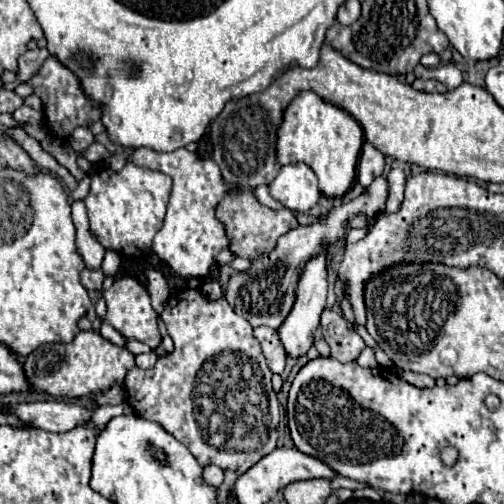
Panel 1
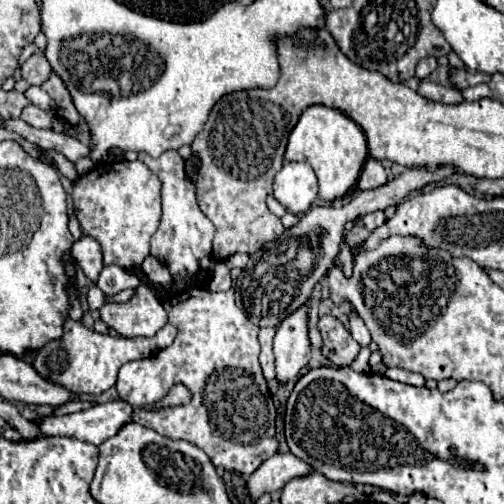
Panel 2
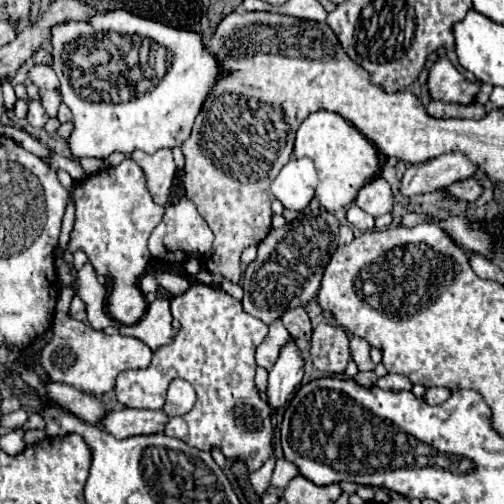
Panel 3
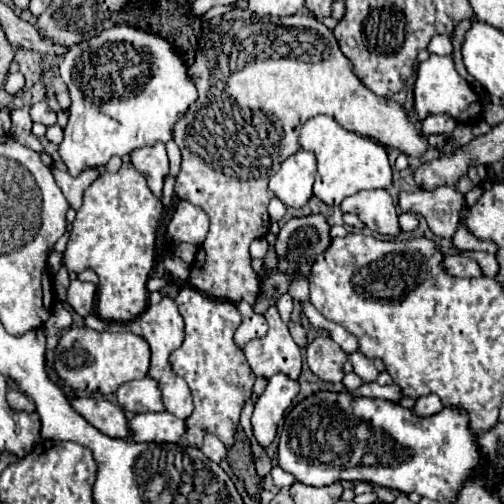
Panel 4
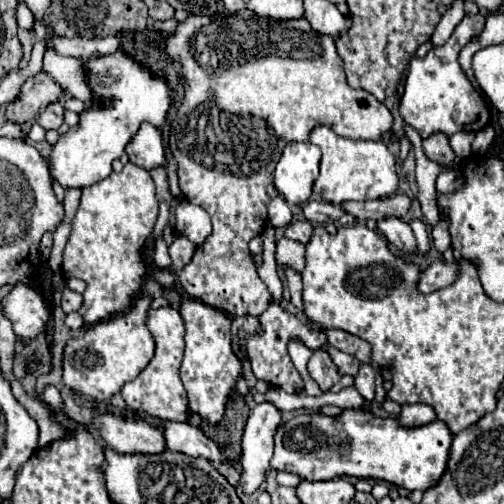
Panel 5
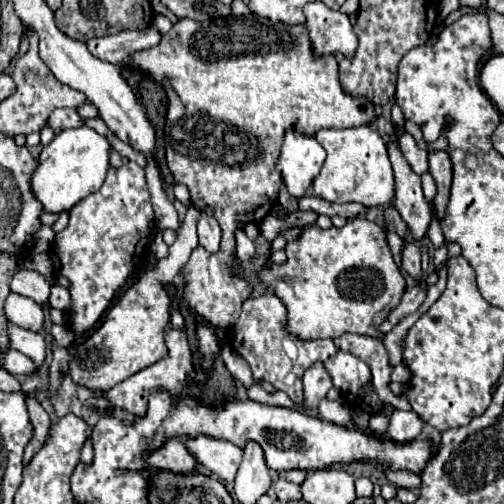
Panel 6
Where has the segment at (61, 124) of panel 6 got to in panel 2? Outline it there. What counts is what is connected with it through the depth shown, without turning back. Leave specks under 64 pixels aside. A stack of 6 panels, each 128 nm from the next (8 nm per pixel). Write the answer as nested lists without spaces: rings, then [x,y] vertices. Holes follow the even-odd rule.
[[[28,104],[20,118],[34,128],[52,128],[52,116],[34,104]]]

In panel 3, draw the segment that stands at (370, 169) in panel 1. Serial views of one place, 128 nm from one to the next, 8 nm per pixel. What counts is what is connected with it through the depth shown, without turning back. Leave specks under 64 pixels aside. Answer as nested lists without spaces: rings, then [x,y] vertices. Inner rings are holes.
[[[376,176],[376,180],[372,180],[370,186],[360,188],[360,194],[356,196],[356,204],[372,214],[374,218],[392,212],[392,192],[388,182],[382,176]]]

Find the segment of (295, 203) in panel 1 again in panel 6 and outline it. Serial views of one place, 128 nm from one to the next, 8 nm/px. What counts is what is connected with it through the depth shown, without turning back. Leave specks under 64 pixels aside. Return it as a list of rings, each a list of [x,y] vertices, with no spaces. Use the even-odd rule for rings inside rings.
[[[292,128],[286,132],[276,170],[282,174],[282,180],[284,180],[284,184],[286,184],[292,198],[302,198],[306,194],[308,186],[318,176],[318,172],[324,164],[324,158],[326,158],[326,150],[314,140],[314,136],[304,136],[304,134],[300,134]]]

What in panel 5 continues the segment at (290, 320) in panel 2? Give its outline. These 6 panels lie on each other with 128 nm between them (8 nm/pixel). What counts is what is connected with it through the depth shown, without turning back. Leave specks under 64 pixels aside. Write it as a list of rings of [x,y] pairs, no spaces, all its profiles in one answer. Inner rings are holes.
[[[260,402],[250,410],[242,438],[242,488],[246,494],[258,490],[274,454],[274,434],[282,412],[272,402]]]

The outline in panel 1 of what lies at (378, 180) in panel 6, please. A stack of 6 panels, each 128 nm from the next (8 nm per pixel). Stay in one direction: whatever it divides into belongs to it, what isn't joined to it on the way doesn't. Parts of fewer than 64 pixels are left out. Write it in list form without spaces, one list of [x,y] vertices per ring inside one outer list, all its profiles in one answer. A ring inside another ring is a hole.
[[[298,92],[284,110],[282,124],[276,134],[276,162],[308,164],[318,176],[320,192],[328,198],[340,198],[354,182],[362,142],[362,128],[348,112],[330,102],[324,102],[314,92]]]

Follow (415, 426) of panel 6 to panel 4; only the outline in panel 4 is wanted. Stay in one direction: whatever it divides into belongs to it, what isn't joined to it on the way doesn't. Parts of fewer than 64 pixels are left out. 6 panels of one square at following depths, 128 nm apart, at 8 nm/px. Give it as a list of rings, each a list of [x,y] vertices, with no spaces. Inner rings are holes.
[[[428,394],[428,396],[420,396],[416,400],[416,406],[414,406],[414,412],[418,416],[432,416],[436,412],[440,412],[444,408],[442,400],[436,396],[436,394]]]

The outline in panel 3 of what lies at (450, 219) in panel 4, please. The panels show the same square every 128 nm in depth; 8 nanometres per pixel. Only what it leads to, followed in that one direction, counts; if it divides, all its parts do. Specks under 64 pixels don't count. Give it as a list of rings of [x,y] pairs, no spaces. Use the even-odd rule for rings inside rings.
[[[466,178],[466,180],[460,180],[460,182],[446,188],[446,192],[458,200],[478,200],[482,190],[484,188],[480,186],[480,182],[476,178]]]

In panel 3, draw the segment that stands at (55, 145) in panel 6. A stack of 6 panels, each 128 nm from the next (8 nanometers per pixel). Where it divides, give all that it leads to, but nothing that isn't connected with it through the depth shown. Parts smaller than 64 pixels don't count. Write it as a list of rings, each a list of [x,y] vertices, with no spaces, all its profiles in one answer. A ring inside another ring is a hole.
[[[108,10],[102,14],[90,16],[90,20],[66,20],[52,28],[52,68],[60,78],[62,98],[74,114],[74,132],[70,136],[70,152],[74,158],[94,156],[94,158],[108,158],[112,152],[132,154],[134,150],[142,150],[146,154],[154,154],[160,148],[176,148],[188,140],[192,132],[192,124],[196,114],[204,106],[208,92],[212,92],[216,80],[222,76],[224,68],[206,44],[202,42],[200,32],[192,30],[178,30],[164,26],[154,20],[146,20],[134,16],[126,10]],[[84,32],[98,32],[107,34],[117,32],[130,36],[150,38],[156,44],[164,44],[168,52],[172,52],[172,64],[168,64],[168,76],[148,92],[148,96],[140,96],[140,100],[128,100],[128,104],[92,104],[92,100],[80,100],[76,92],[72,92],[72,84],[68,84],[68,76],[64,76],[64,44],[68,40],[76,40],[76,36],[84,36]]]

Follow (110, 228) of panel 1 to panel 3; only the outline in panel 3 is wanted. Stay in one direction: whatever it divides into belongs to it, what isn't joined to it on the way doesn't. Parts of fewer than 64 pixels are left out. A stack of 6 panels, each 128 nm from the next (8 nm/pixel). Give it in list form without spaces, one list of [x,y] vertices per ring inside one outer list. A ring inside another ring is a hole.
[[[132,158],[80,180],[74,190],[74,200],[76,222],[70,234],[68,252],[84,250],[96,272],[110,280],[110,318],[120,324],[136,324],[146,312],[146,300],[138,288],[138,280],[150,262],[146,242],[162,220],[164,208],[152,200],[146,188],[144,170]]]

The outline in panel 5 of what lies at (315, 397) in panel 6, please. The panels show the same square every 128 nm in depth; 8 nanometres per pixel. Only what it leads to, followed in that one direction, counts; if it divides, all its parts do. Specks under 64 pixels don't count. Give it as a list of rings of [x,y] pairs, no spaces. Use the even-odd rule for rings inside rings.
[[[318,348],[316,352],[312,352],[308,362],[308,372],[324,392],[330,390],[340,380],[340,372],[336,364],[332,364],[332,358],[328,356],[326,348]]]

